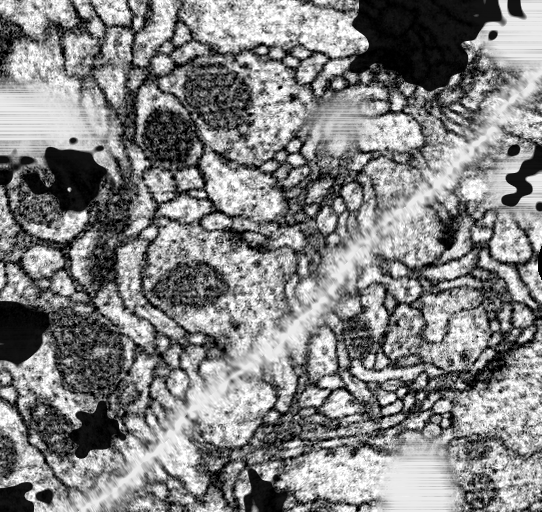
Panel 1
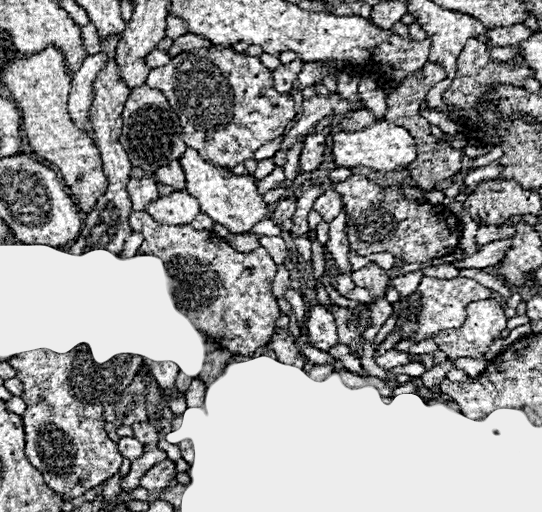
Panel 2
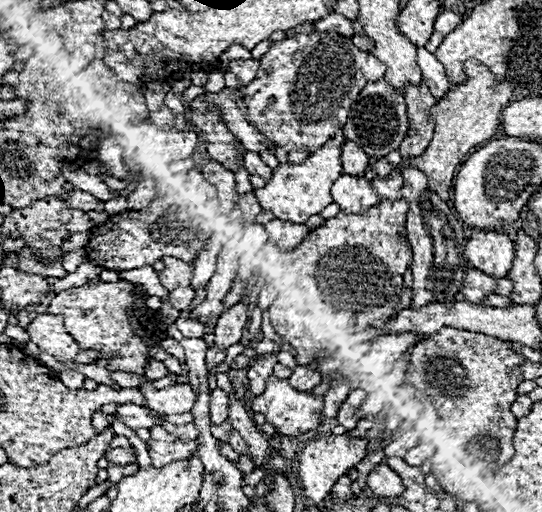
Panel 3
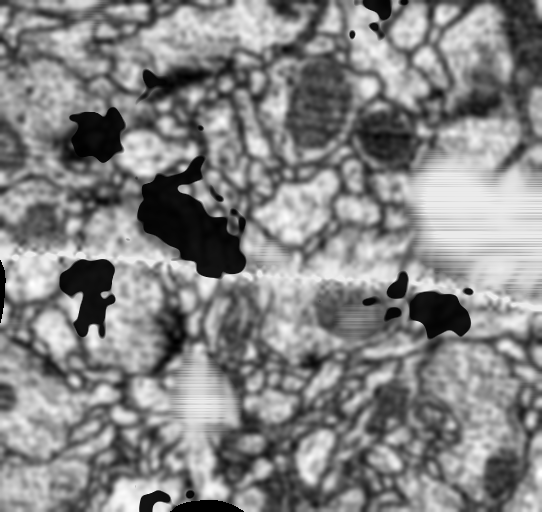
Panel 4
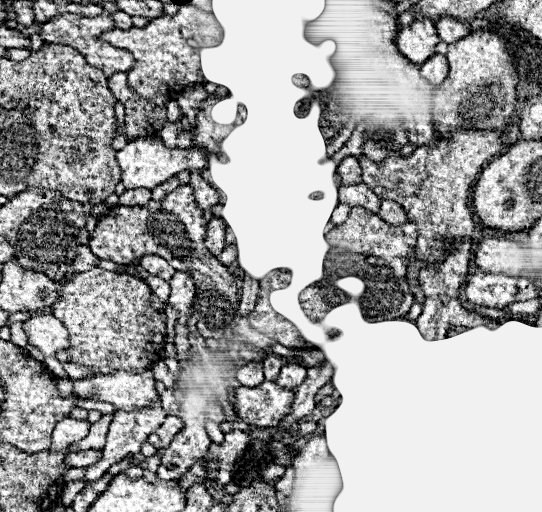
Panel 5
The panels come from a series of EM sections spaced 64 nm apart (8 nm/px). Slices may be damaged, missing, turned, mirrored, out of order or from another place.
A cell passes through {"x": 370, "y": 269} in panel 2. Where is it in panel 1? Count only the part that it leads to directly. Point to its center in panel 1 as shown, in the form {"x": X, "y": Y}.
{"x": 361, "y": 336}

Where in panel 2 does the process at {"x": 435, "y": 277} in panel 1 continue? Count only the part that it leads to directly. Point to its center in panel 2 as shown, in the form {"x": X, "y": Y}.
{"x": 490, "y": 253}

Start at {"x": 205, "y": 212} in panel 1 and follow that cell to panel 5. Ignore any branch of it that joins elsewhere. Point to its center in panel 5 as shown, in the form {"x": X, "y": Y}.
{"x": 360, "y": 195}

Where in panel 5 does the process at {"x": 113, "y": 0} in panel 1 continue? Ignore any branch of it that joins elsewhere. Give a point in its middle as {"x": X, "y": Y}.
{"x": 417, "y": 44}

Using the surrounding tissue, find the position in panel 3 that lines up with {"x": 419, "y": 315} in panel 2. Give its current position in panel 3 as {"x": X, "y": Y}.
{"x": 122, "y": 324}

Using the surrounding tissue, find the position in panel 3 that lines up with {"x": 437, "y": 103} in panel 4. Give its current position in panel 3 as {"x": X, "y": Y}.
{"x": 427, "y": 100}

